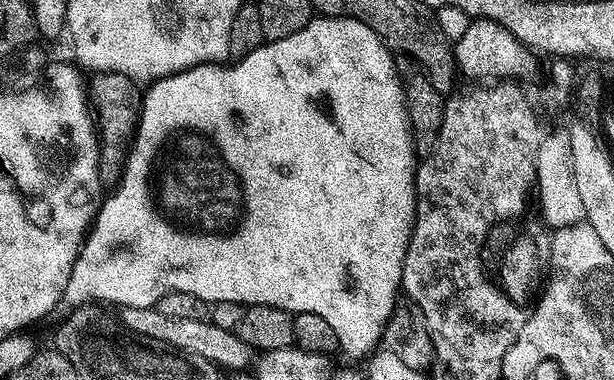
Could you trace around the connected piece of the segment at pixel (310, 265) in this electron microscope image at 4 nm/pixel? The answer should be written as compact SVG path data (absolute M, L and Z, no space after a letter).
M324 16L314 17L313 21L307 24L295 36L280 38L274 42L266 41L265 45L255 48L245 58L236 59L232 64L206 64L204 66L192 66L190 70L184 70L178 74L172 74L166 78L158 78L155 82L148 83L146 92L139 102L139 117L135 122L135 133L132 135L131 143L133 147L129 150L129 155L125 158L125 167L121 170L121 183L110 192L105 198L105 203L98 205L95 210L95 217L84 236L84 241L80 244L77 252L77 258L73 261L73 267L67 280L65 297L67 304L73 304L77 308L84 307L85 302L110 302L113 306L120 308L147 308L156 307L157 301L163 296L167 296L173 290L175 292L185 292L203 300L206 304L215 302L239 302L242 306L274 306L283 308L290 314L302 314L303 312L315 312L315 316L323 316L327 324L339 336L339 350L343 355L350 354L353 358L361 358L372 355L378 349L382 341L385 325L393 307L399 300L399 291L401 290L401 277L403 276L403 260L407 252L409 243L409 231L413 225L413 216L415 214L415 204L417 203L417 193L415 184L417 176L415 173L415 155L413 152L413 133L409 130L409 121L405 111L405 87L401 84L401 76L397 73L397 62L388 46L382 44L379 36L354 18L326 18Z

